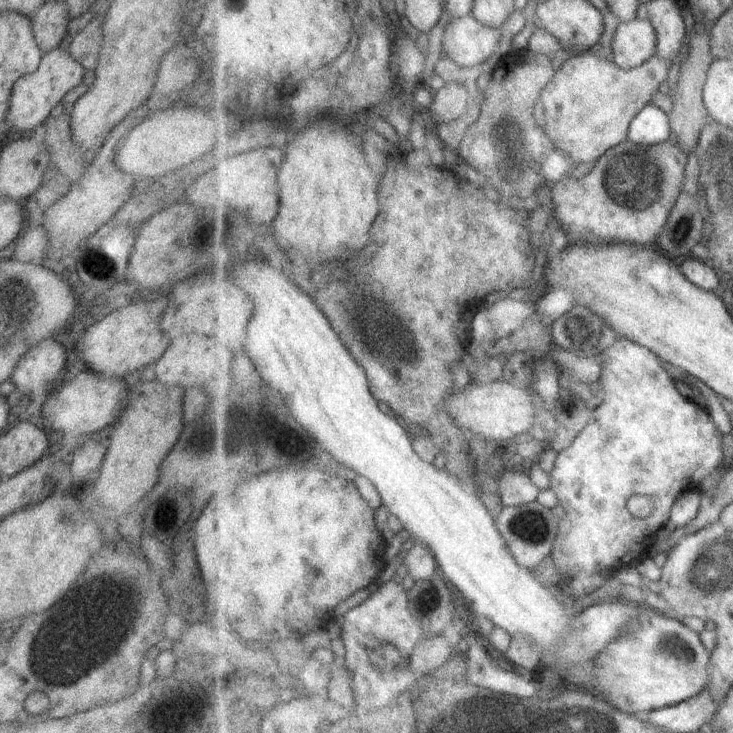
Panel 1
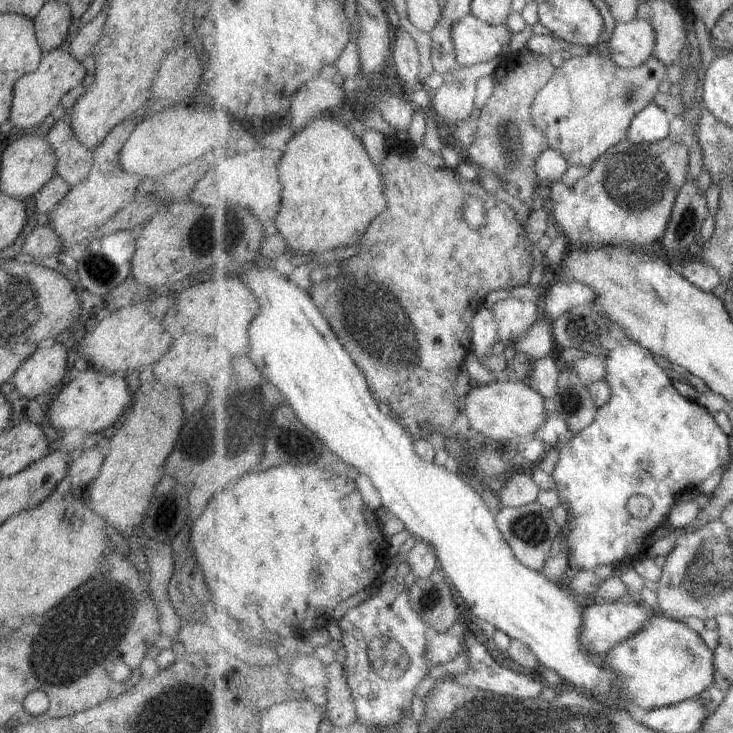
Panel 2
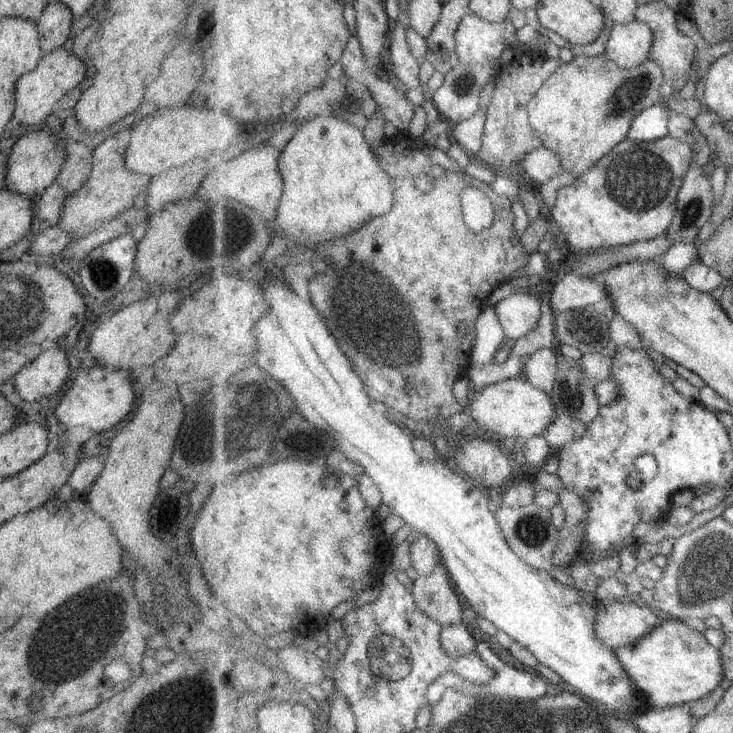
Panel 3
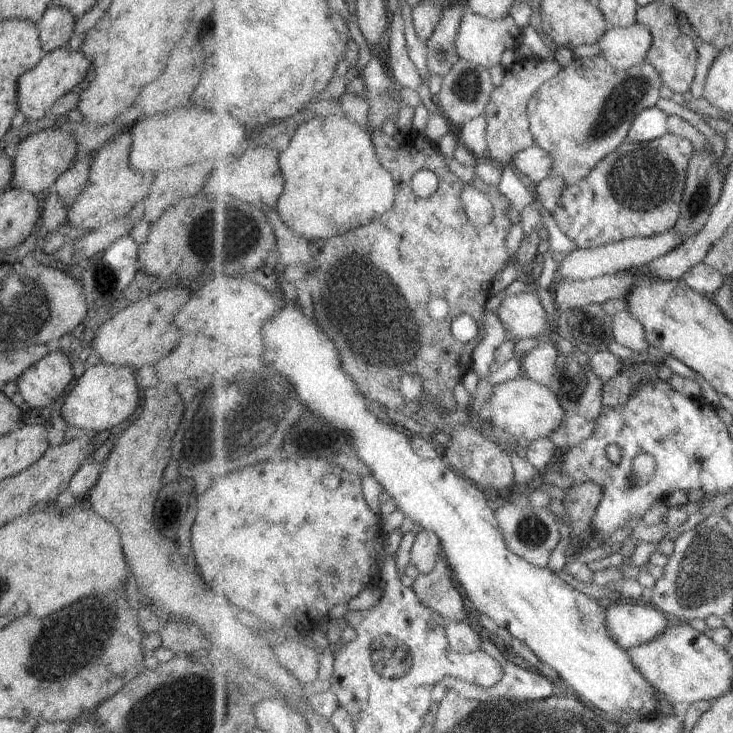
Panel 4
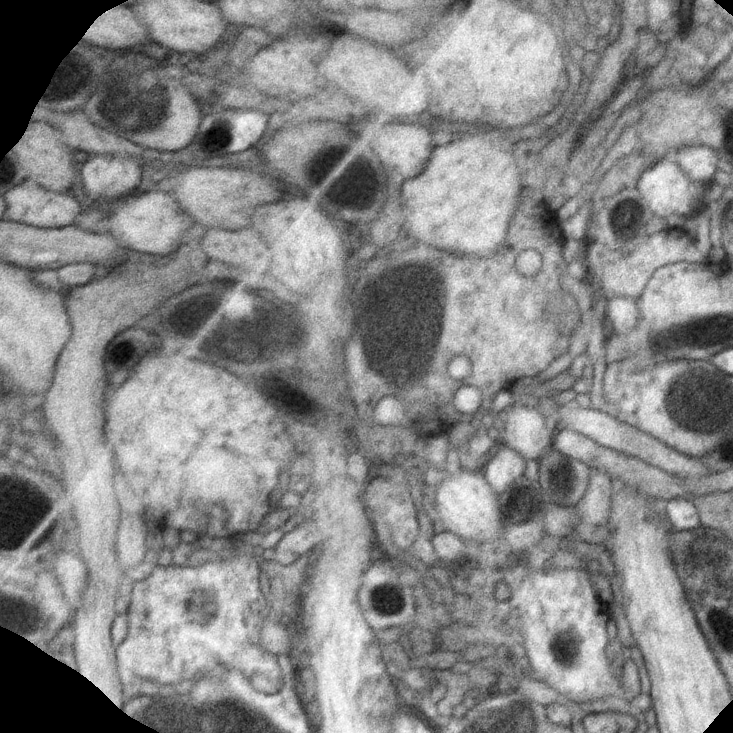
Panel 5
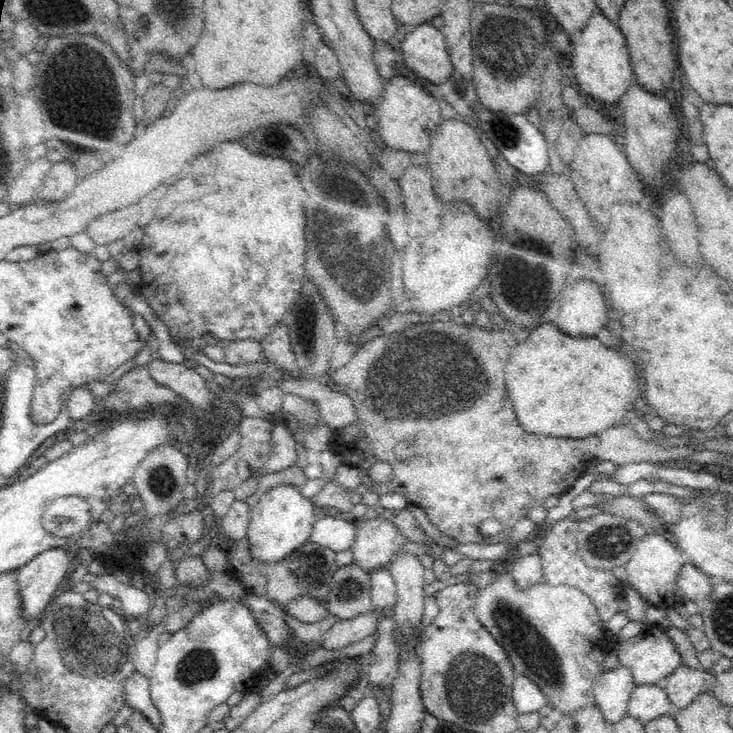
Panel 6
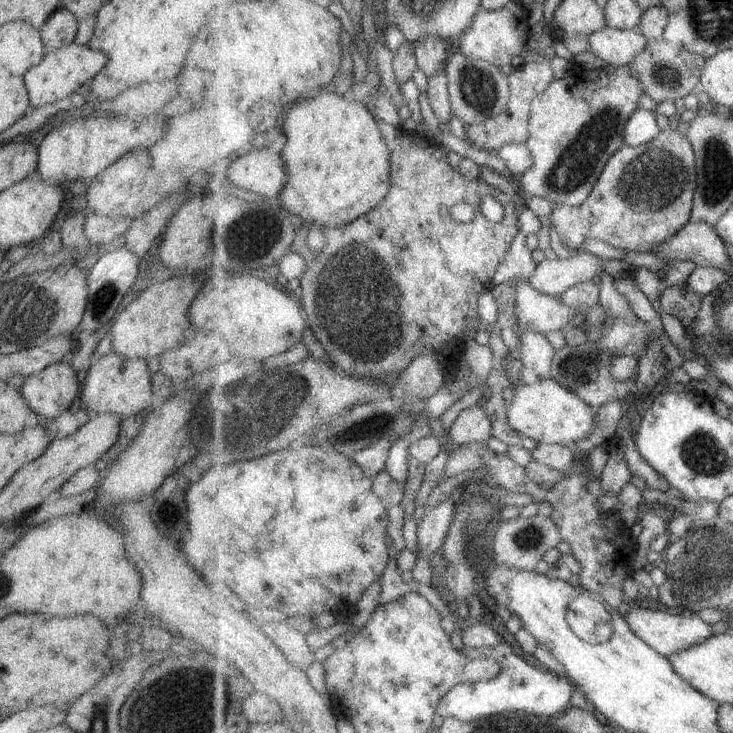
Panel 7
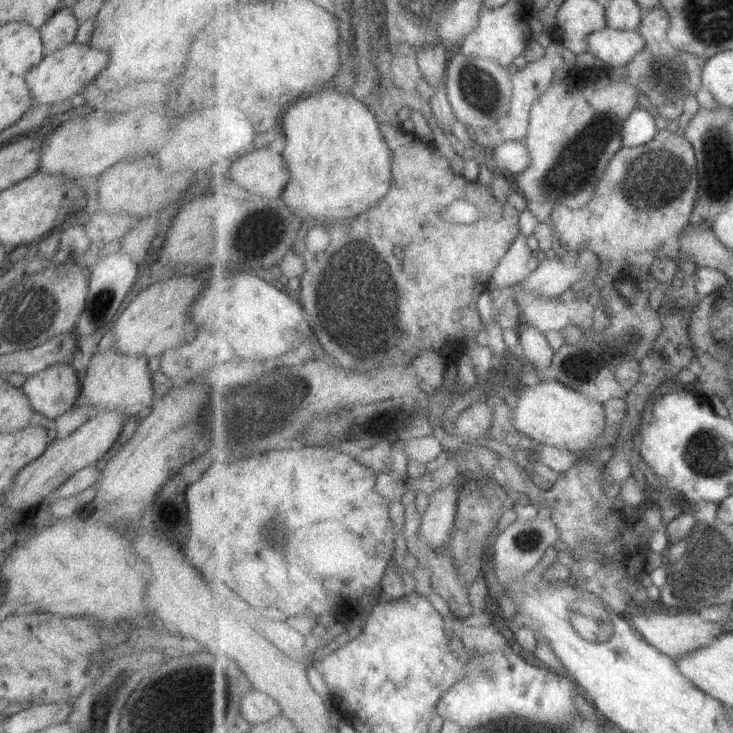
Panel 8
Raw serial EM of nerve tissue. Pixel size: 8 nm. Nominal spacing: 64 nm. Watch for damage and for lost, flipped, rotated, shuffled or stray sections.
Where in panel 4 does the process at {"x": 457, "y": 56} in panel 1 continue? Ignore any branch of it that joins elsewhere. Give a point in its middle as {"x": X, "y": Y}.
{"x": 485, "y": 41}

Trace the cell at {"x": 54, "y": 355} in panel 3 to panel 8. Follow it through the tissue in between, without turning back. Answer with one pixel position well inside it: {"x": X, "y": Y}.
{"x": 55, "y": 392}

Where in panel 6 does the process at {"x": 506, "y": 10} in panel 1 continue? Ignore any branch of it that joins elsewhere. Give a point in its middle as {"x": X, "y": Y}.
{"x": 693, "y": 588}

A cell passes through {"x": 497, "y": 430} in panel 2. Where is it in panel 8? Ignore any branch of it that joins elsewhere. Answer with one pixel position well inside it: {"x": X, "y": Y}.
{"x": 557, "y": 416}

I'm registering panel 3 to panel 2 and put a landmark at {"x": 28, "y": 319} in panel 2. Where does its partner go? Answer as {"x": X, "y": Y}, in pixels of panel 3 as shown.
{"x": 28, "y": 319}

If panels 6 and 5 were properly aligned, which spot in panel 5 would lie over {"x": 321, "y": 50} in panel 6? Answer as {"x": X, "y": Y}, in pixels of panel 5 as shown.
{"x": 60, "y": 274}

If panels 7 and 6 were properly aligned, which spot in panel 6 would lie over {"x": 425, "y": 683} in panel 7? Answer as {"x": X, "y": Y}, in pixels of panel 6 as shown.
{"x": 46, "y": 343}

